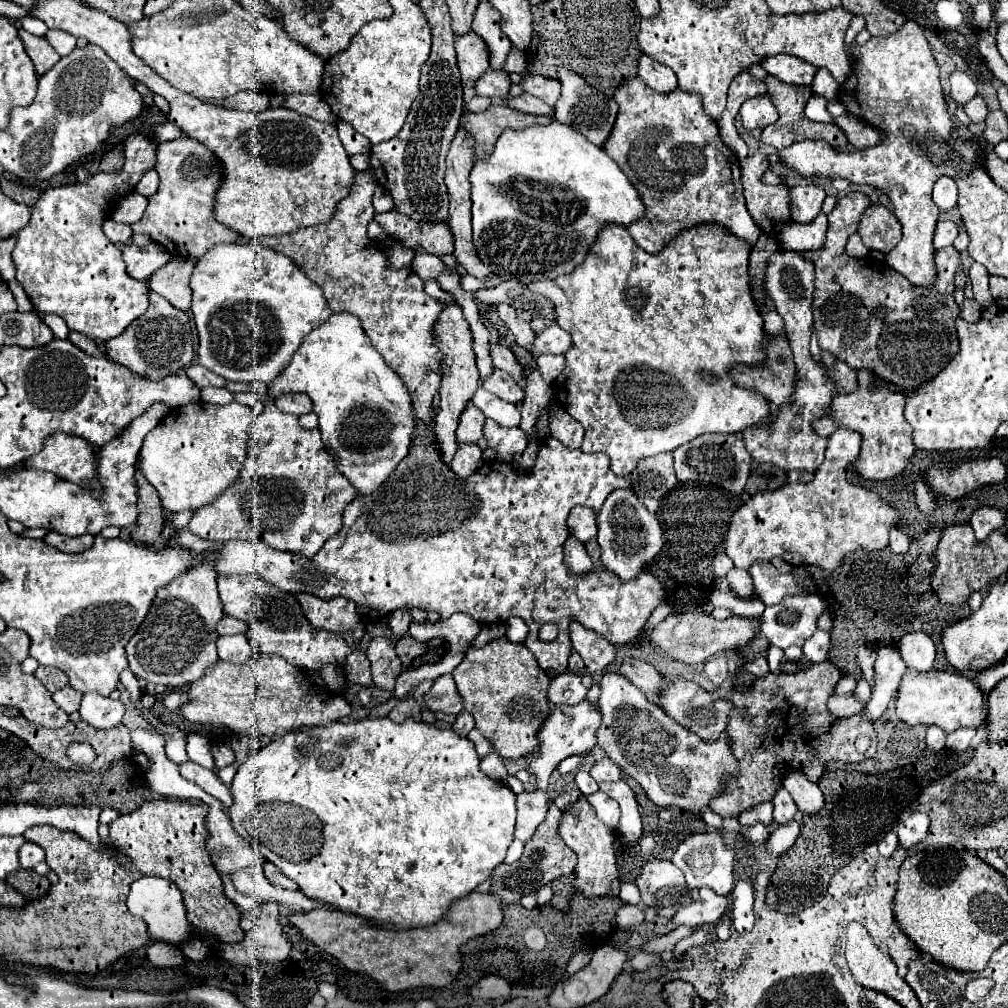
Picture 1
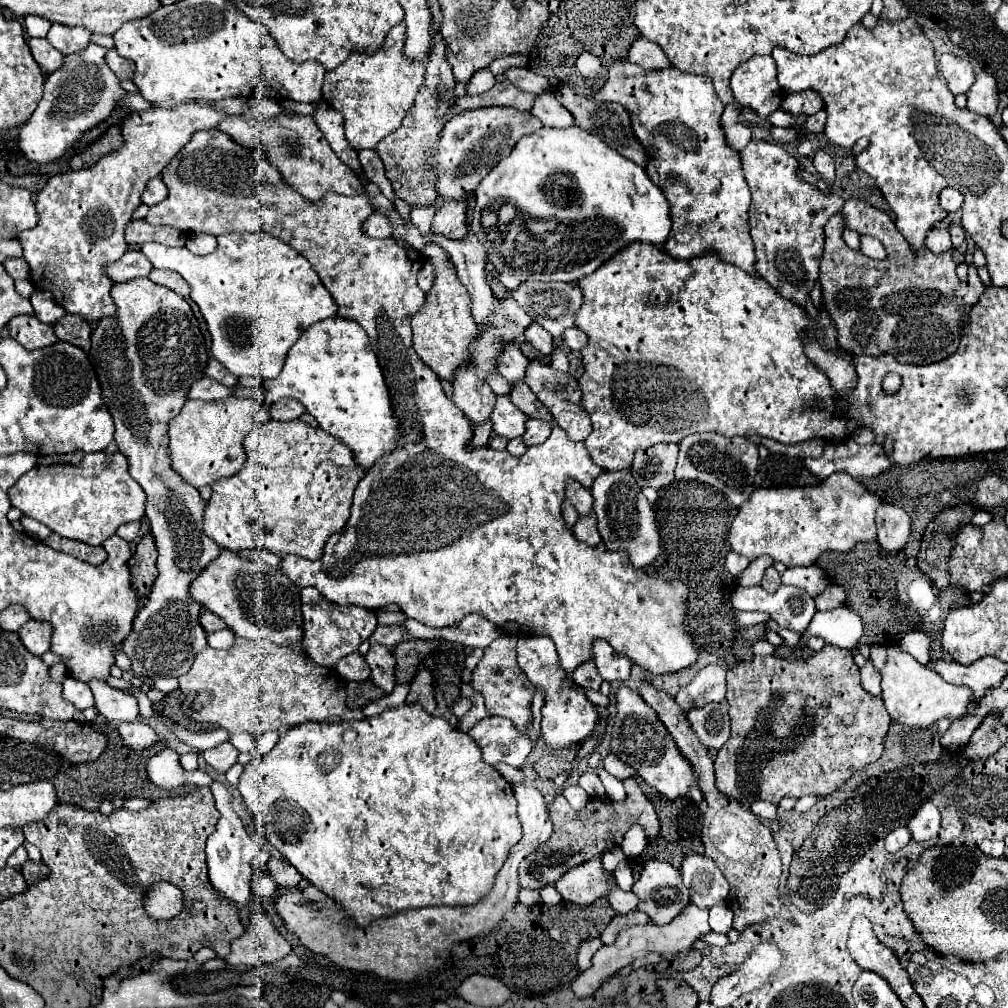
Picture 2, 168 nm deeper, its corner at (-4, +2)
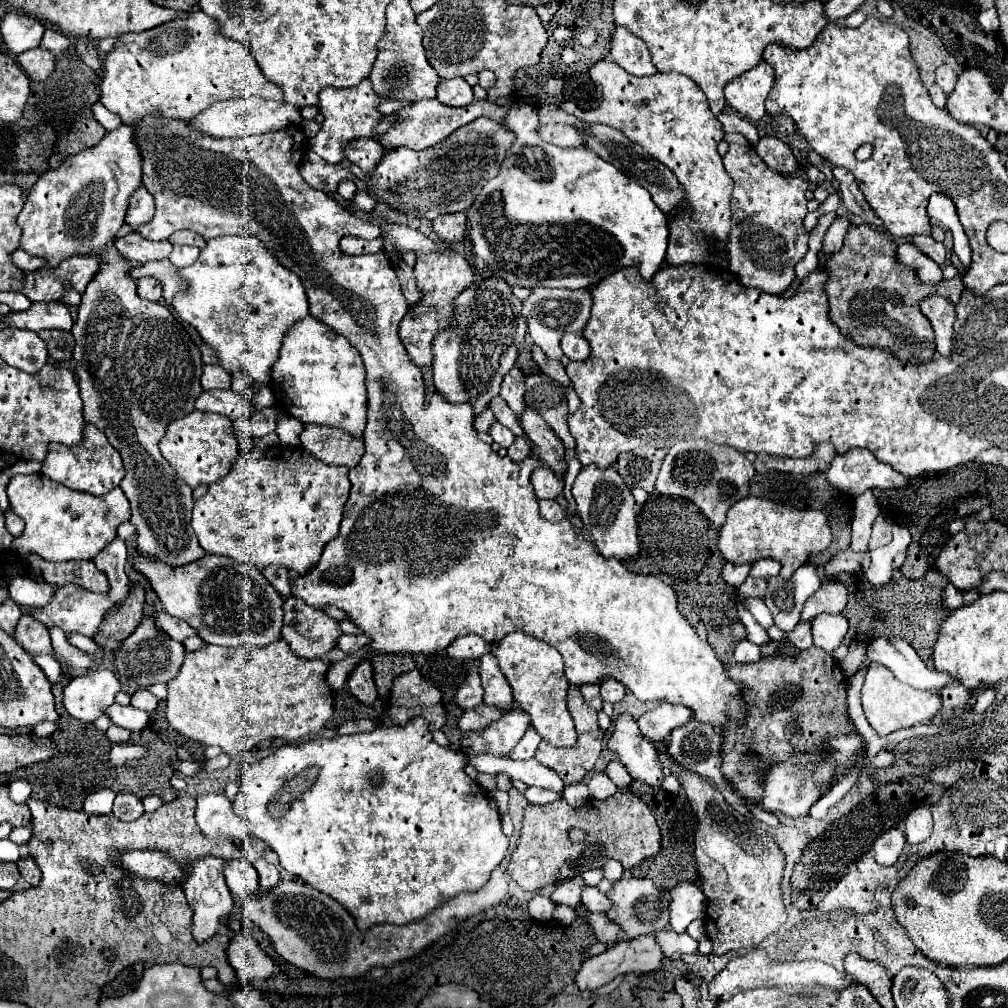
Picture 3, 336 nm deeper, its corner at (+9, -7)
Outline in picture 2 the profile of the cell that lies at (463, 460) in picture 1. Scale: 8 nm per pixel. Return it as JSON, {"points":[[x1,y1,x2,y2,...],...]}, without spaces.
{"points":[[486,421,486,423,480,425,480,427,476,427,476,429,474,429,474,437,472,437,472,441,470,441,468,447,472,447,472,449,486,447,486,445,490,443,490,431,492,431,492,423,490,423,490,421]]}

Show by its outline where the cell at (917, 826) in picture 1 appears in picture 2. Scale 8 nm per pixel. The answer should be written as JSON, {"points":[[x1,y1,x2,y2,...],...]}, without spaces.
{"points":[[926,801,920,807,920,811,908,821,908,829,910,829,914,841,926,841,926,839,936,837,936,833,940,829,938,809,930,801]]}

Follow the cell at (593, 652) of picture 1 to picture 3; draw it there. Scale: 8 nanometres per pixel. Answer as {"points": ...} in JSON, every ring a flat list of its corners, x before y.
{"points":[[611,678,603,680,599,686,601,686,601,696,603,696,603,700,607,700,607,702,611,702,611,704,621,702,623,696,627,694,627,690,623,688,623,684,619,684,617,680,611,680]]}

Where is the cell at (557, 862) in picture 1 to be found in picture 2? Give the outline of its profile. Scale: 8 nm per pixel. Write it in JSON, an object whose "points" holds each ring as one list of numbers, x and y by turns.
{"points":[[630,777,624,781,624,787,628,791,628,797,620,803,612,801,608,805,604,805,598,797,592,797,590,803,582,809,582,811,574,811,568,801,558,793,556,799,550,803,548,811,554,823,554,833,548,839,548,843,544,843,536,853,532,853,530,857,526,857,520,867,518,867,518,879,520,879,520,887,522,889,542,889,550,883,556,883,570,867,570,863,574,861,574,867,584,863,586,859,594,859,596,855,604,853,606,849,620,845,624,833,628,831,628,827,632,823,640,823,646,829,648,839,654,839,658,835,658,817,656,811,650,803,650,799,640,791,640,787,636,785,636,781]]}

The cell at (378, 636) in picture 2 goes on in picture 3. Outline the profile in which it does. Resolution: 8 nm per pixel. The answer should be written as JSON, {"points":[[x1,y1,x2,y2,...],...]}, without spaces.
{"points":[[341,634,339,642,337,642,337,648,347,652,347,654,353,654,353,652,361,650,367,642,369,642,369,638,363,636,363,634]]}

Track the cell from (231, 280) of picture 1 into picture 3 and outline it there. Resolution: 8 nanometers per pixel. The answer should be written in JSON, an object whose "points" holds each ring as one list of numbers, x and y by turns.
{"points":[[249,234,219,236,209,240,207,246,201,250,197,262,179,272,181,278,189,284,189,290,175,296,173,308,177,310,177,314,185,322,195,326,201,338,211,348,215,348,221,366,229,374,233,374,235,370,247,370,257,384,269,384,271,368,277,360,281,338,285,336,291,324,309,314,309,302,299,276,283,268,265,248,265,244]]}

